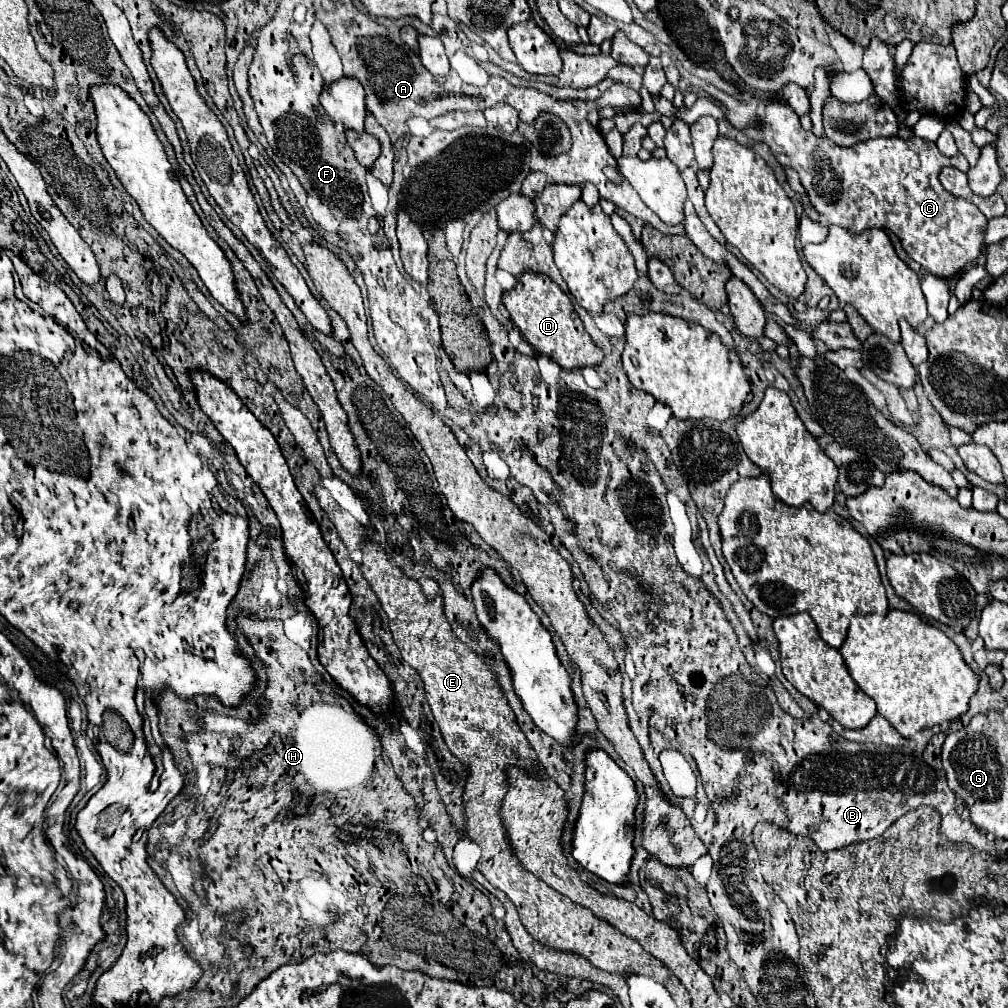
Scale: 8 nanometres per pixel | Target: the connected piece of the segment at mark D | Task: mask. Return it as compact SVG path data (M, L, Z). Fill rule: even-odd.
M523 273L517 279L517 285L511 291L503 293L503 305L509 311L509 319L523 333L529 345L539 353L557 361L563 369L581 369L597 367L603 361L603 353L591 341L583 329L583 321L575 313L569 297L541 273Z

